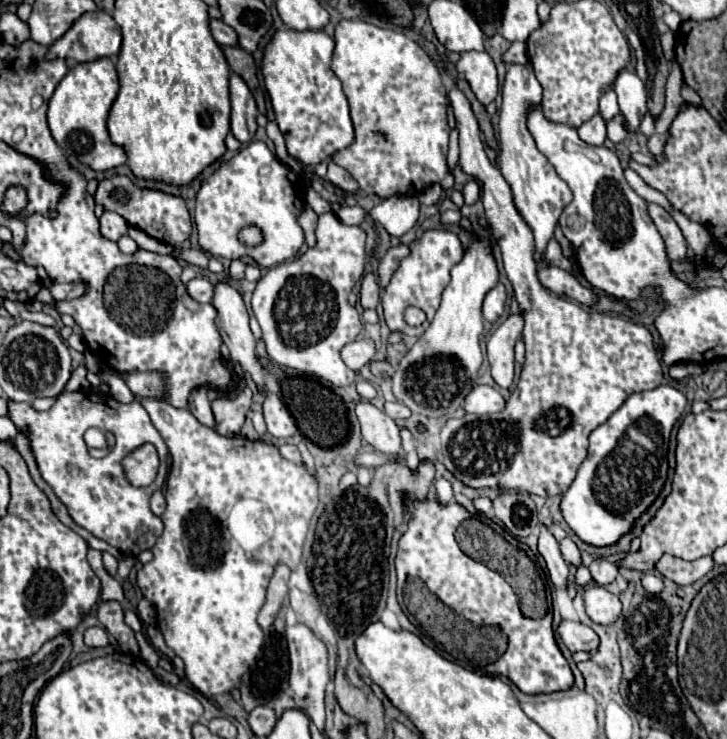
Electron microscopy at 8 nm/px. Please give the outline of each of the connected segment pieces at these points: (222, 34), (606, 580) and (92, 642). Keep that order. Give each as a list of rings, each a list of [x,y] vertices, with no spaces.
[[[211,20],[211,32],[213,32],[213,38],[221,44],[221,46],[239,46],[237,42],[237,32],[227,26],[225,22],[219,22],[219,20]]]
[[[593,560],[591,566],[589,566],[589,572],[591,572],[595,584],[607,586],[607,584],[611,584],[615,580],[619,568],[621,568],[619,564],[613,564],[609,560]]]
[[[87,628],[87,632],[85,632],[85,644],[89,648],[107,646],[107,630],[105,628]]]

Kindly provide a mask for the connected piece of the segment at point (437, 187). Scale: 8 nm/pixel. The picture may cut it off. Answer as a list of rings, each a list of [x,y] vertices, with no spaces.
[[[433,184],[433,186],[429,186],[425,192],[421,192],[421,194],[419,194],[419,202],[421,202],[421,204],[425,204],[425,206],[437,204],[437,202],[439,202],[439,198],[441,198],[441,194],[443,194],[441,184]]]

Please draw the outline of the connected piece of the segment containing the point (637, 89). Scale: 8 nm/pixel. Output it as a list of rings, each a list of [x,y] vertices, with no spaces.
[[[623,70],[615,78],[615,88],[619,96],[619,108],[625,120],[625,130],[629,134],[639,134],[639,124],[647,114],[647,90],[645,84],[631,70]]]

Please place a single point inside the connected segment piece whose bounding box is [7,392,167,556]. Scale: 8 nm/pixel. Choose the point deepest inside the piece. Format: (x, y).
(95, 490)

